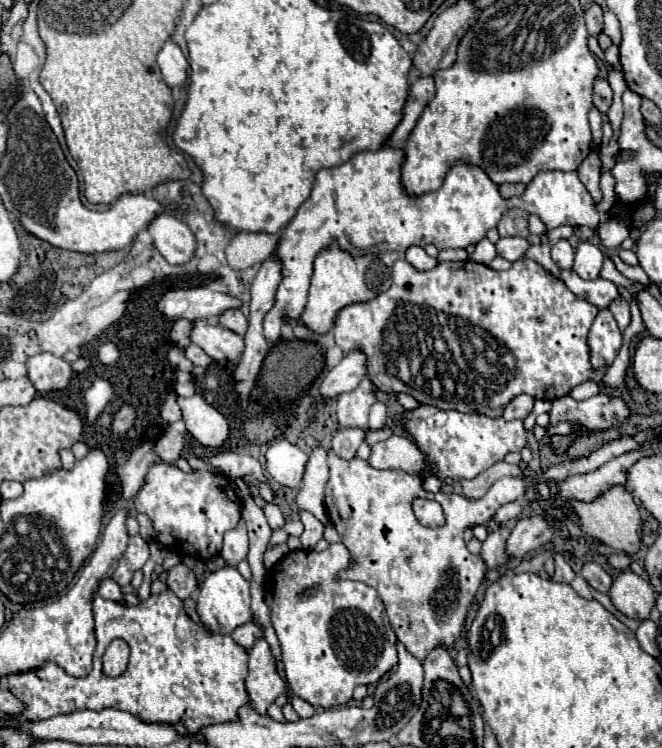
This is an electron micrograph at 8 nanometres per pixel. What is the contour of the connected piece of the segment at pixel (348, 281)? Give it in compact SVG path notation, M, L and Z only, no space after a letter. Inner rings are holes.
M337 245L321 251L315 259L315 273L311 277L309 303L301 315L303 325L319 335L329 333L335 325L337 313L343 307L359 301L375 299L377 295L381 295L391 287L391 267L395 259L397 259L397 253L381 253L381 255L367 253L361 257L351 257L349 253L337 249Z

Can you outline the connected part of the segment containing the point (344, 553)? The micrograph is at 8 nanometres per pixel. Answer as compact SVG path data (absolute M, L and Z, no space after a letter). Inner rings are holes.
M333 543L319 553L313 549L301 549L285 555L273 569L269 569L269 575L265 579L265 603L271 611L271 625L281 643L283 665L291 693L321 709L347 705L357 685L377 683L397 663L397 637L387 621L385 607L377 591L367 587L365 583L335 579L335 575L341 569L351 567L351 563L353 557L349 549L343 543ZM303 589L313 591L313 595L301 597Z

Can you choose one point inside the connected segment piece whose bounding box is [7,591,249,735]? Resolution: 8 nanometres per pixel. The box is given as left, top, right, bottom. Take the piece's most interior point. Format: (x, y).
(177, 673)

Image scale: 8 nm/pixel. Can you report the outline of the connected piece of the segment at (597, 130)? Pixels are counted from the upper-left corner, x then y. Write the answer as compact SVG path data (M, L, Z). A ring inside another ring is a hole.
M595 107L589 111L589 121L591 121L591 131L593 131L593 147L597 147L601 141L601 121L603 119Z

